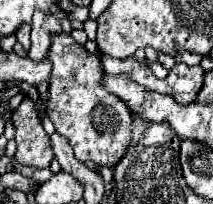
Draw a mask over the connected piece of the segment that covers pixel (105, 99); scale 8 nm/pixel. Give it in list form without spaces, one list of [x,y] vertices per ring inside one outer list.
[[[69,34],[53,36],[53,44],[47,60],[53,62],[53,78],[49,82],[49,102],[47,114],[55,124],[57,132],[65,136],[79,162],[95,162],[99,166],[113,168],[123,158],[131,142],[133,116],[117,96],[107,94],[101,84],[101,60],[91,56],[79,46]]]

